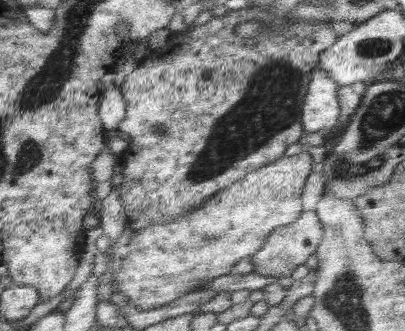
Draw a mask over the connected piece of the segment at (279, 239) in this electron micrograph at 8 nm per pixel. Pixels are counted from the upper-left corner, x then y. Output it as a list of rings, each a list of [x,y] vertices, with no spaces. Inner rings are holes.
[[[302,211],[300,217],[291,224],[278,226],[265,241],[259,252],[253,255],[255,270],[252,273],[268,275],[279,280],[290,276],[300,265],[304,265],[315,254],[324,237],[324,228],[315,211]]]

